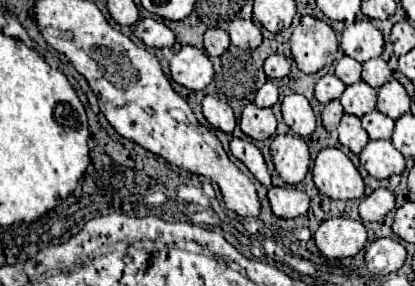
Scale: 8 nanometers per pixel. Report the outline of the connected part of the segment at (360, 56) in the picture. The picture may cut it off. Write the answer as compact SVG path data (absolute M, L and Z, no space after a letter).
M359 20L343 30L341 48L347 56L353 56L357 62L365 62L369 58L381 56L383 34L369 20Z

